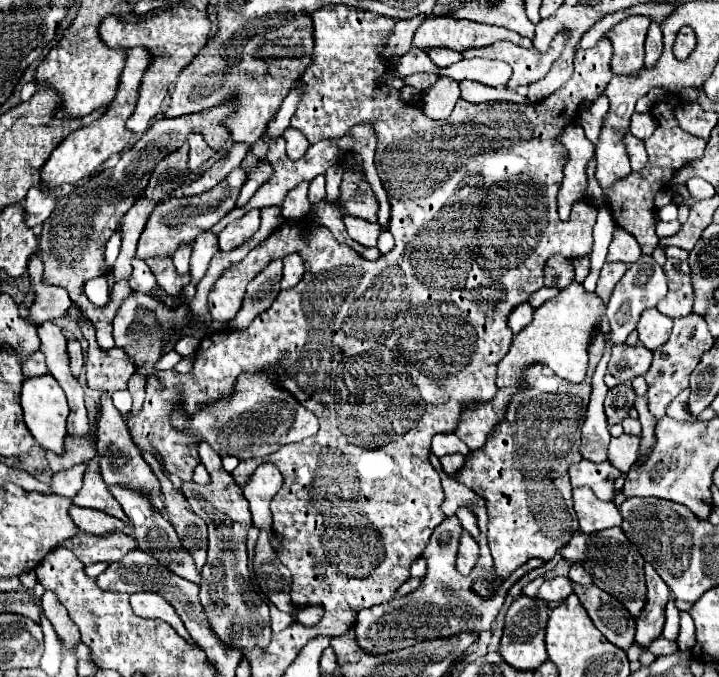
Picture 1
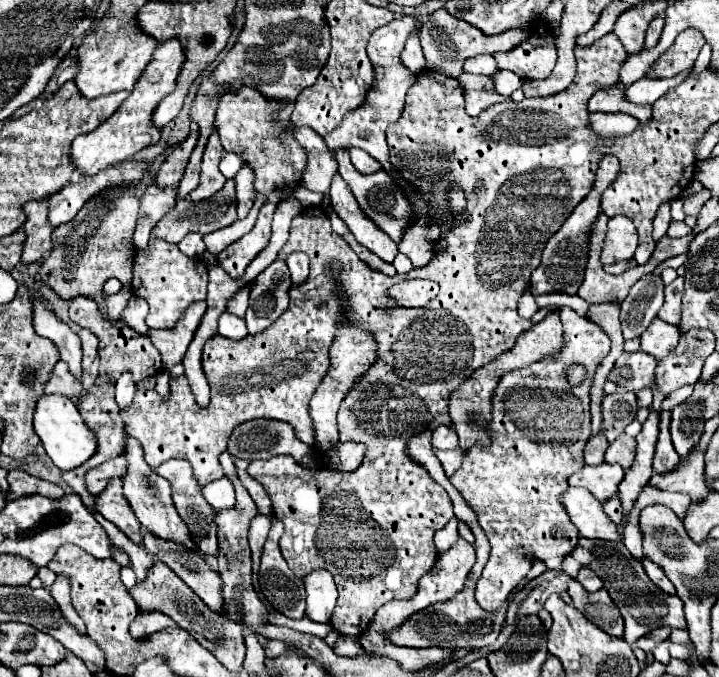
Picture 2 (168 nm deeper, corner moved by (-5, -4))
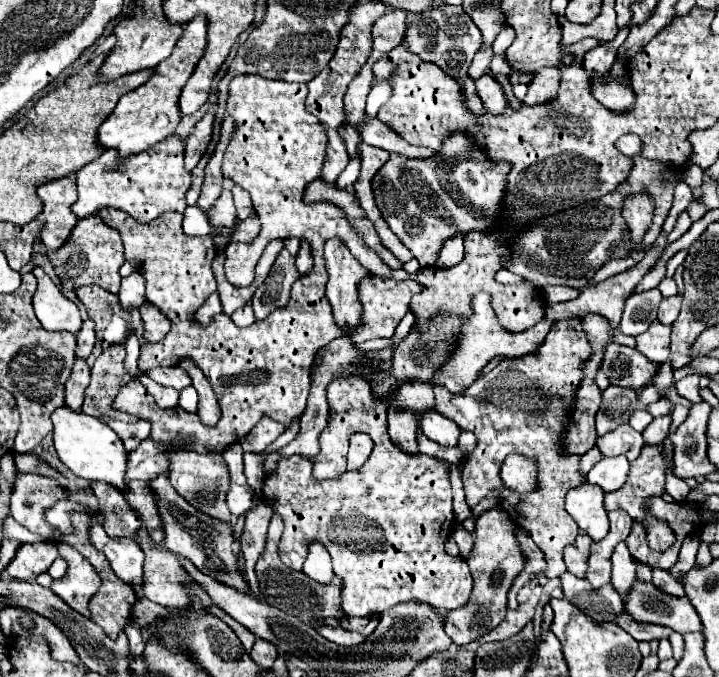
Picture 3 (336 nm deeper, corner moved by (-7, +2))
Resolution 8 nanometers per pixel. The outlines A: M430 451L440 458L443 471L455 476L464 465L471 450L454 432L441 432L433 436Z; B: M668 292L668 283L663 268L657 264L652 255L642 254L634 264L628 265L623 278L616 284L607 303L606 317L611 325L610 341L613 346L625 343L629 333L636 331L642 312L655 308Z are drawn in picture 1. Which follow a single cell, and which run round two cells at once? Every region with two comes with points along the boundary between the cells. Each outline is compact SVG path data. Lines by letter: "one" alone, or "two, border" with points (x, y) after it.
A: two, border (466, 456), (455, 452), (445, 454), (440, 458)
B: one

